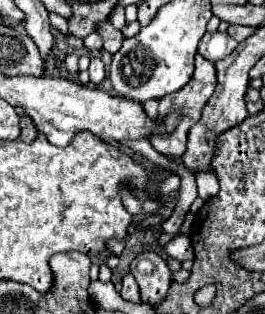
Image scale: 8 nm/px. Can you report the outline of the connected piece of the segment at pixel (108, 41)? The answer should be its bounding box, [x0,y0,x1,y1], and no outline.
[97,21,123,53]

